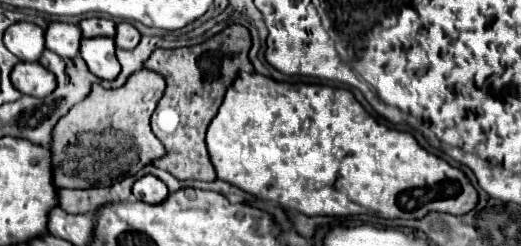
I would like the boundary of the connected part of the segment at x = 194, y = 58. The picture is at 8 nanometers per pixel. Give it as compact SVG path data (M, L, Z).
M232 24L198 46L174 48L174 50L158 48L152 52L150 60L146 62L146 68L166 78L166 90L158 102L158 108L172 108L178 114L178 126L172 132L164 132L156 124L156 112L152 116L152 132L166 146L166 156L154 162L158 168L170 172L178 180L208 180L208 182L216 180L216 172L210 162L206 140L204 140L206 128L216 116L222 98L228 86L238 76L238 72L242 68L246 68L246 72L254 72L254 66L248 60L250 46L252 40L248 28L240 24Z

